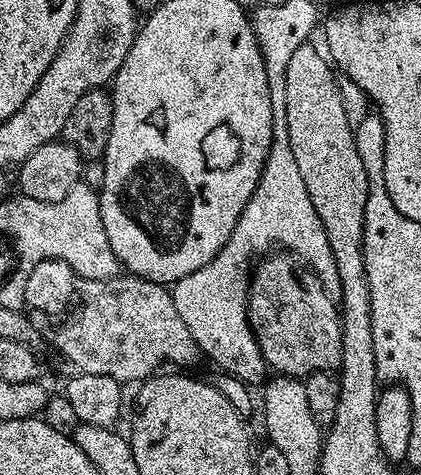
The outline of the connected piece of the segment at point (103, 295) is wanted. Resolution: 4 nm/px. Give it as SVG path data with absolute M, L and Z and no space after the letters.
M46 259L29 273L23 302L40 336L55 343L56 349L79 373L97 373L101 377L113 377L113 381L120 385L135 385L156 374L162 363L176 363L179 366L176 368L187 369L201 355L193 333L185 329L185 321L181 321L177 314L174 294L164 284L139 279L130 273L120 273L111 279L90 280L65 265L65 261Z

